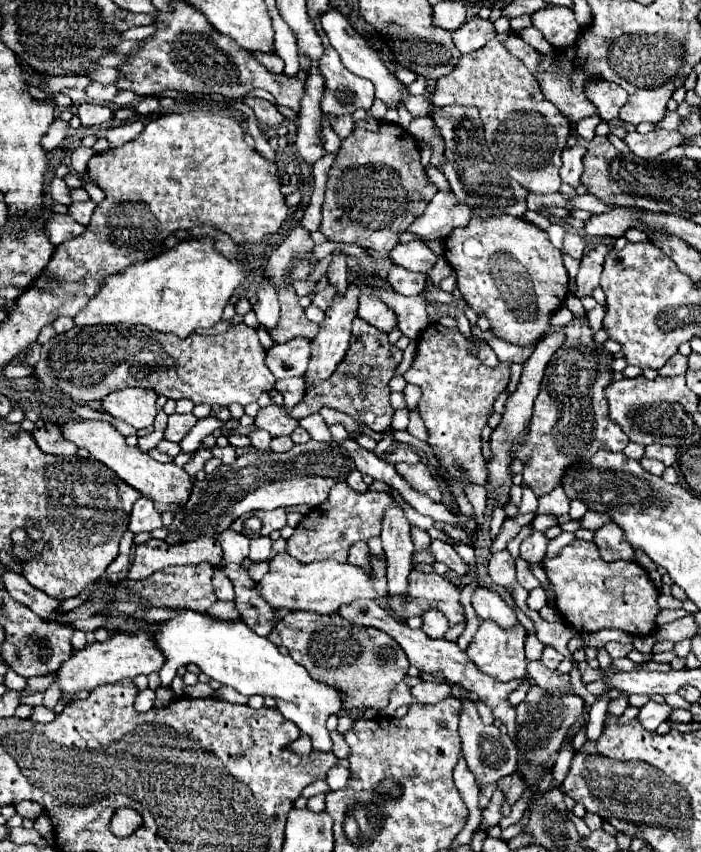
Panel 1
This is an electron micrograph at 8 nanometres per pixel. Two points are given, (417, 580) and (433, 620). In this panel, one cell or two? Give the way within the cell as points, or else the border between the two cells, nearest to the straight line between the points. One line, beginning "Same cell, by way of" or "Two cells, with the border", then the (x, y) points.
Two cells, with the border (422, 617), (424, 612), (428, 610), (440, 610), (448, 619), (449, 627)

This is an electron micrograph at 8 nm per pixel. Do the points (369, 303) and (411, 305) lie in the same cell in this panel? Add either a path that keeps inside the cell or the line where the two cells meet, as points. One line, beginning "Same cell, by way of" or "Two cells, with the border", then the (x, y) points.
Two cells, with the border (363, 276), (363, 281), (366, 281), (367, 285), (370, 285), (375, 290), (375, 293), (397, 314), (399, 319), (398, 326)

